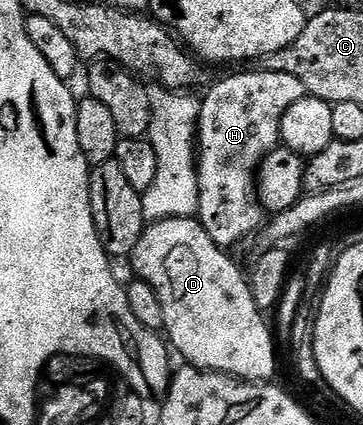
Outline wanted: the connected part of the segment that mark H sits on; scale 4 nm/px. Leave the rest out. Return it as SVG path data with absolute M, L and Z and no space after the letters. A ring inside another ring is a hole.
M259 67L256 73L235 73L232 77L227 77L224 81L217 82L207 94L202 94L201 104L199 106L199 127L197 130L197 164L199 166L199 212L197 214L197 220L209 235L209 239L213 239L213 243L217 243L221 247L231 247L227 245L235 245L238 241L243 241L246 237L253 236L259 228L259 232L264 228L265 210L263 204L259 202L257 170L263 164L264 157L269 156L273 150L280 148L279 124L285 115L285 111L289 111L289 107L293 107L293 103L297 103L297 99L305 96L308 96L307 88L303 86L301 79L297 79L297 75L285 75L277 71L269 71L265 67Z

